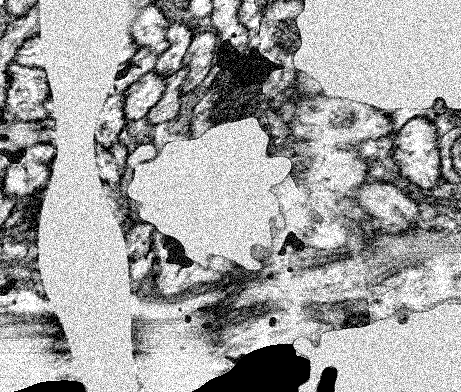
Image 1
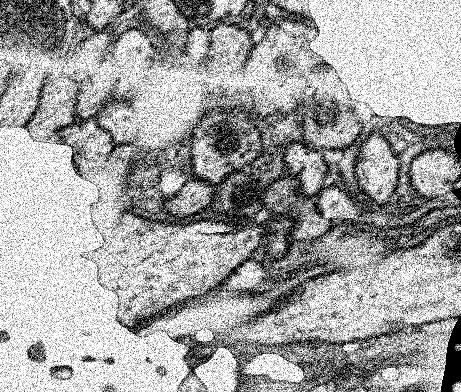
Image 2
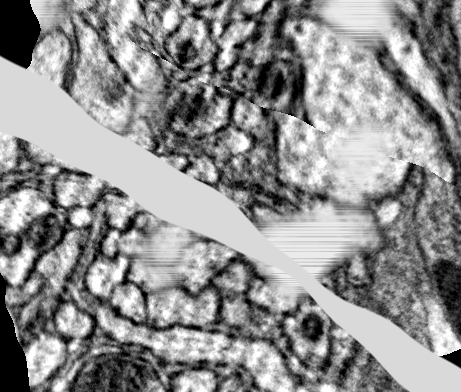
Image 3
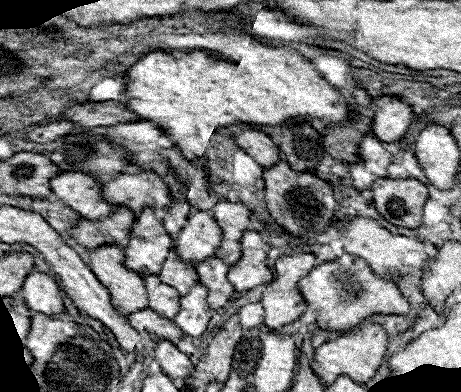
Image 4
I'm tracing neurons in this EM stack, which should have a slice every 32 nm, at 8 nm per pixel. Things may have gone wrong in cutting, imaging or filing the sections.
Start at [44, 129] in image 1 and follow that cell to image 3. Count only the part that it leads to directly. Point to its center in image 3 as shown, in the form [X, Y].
[232, 282]

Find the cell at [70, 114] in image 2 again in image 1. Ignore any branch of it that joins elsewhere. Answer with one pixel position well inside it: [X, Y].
[29, 84]

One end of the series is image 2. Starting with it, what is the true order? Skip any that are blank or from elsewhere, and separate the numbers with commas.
2, 3, 4, 1

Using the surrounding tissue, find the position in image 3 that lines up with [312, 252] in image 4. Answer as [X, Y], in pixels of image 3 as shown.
[146, 119]

